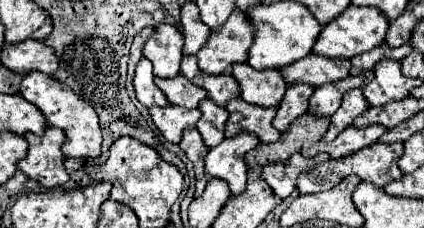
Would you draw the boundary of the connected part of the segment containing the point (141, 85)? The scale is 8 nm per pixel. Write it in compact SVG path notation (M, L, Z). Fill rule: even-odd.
M141 59L133 77L133 85L135 85L135 93L137 93L137 101L145 107L167 107L169 101L163 95L163 91L155 85L155 73L151 71L151 61L149 59Z

